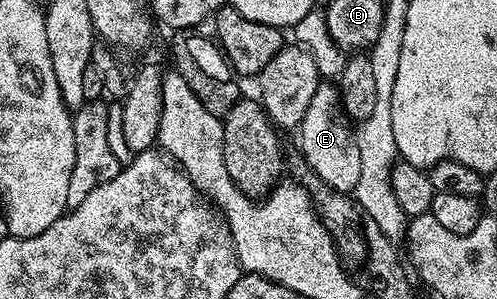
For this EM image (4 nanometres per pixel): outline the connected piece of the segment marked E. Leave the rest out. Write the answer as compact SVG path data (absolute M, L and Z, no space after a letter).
M329 80L317 84L314 97L304 111L297 129L299 146L305 164L329 189L344 194L352 193L360 177L360 153L356 131L342 106L340 87Z

